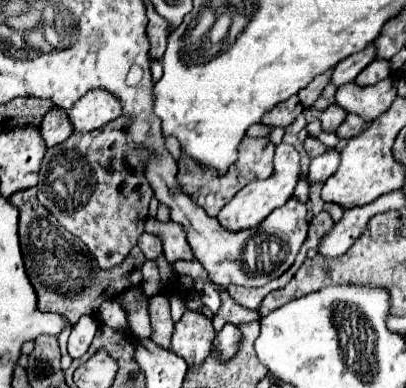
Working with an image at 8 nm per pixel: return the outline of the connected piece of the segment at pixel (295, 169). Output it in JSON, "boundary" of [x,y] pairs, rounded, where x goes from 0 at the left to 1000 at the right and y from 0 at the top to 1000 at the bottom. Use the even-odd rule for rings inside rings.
{"boundary":[[[692,366],[677,381],[677,443],[663,459],[653,459],[653,464],[623,464],[603,485],[594,485],[579,500],[579,510],[564,526],[554,526],[554,536],[539,546],[534,567],[554,588],[564,588],[564,593],[599,593],[599,588],[633,582],[677,536],[697,531],[722,505],[722,490],[727,490],[727,479],[732,479],[732,469],[741,459],[741,423],[736,423],[736,412],[741,412],[741,402],[736,402],[732,381]]]}

